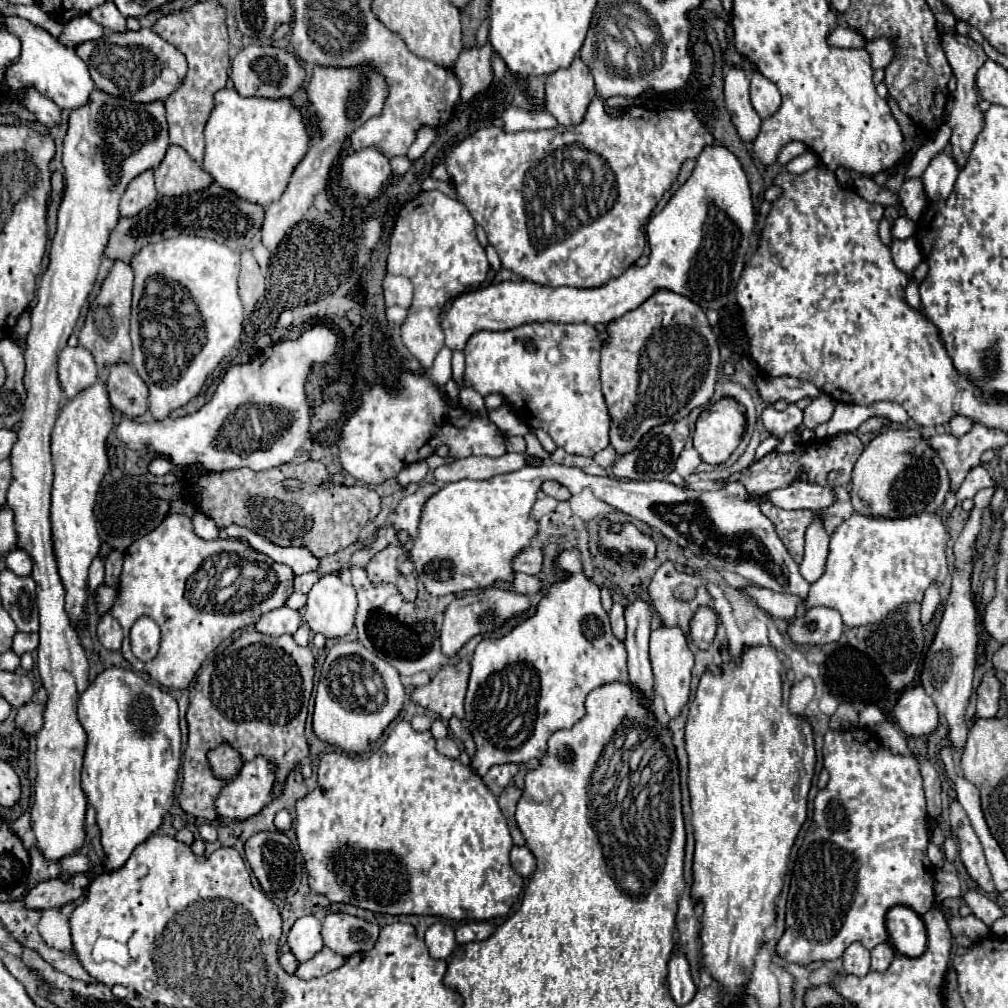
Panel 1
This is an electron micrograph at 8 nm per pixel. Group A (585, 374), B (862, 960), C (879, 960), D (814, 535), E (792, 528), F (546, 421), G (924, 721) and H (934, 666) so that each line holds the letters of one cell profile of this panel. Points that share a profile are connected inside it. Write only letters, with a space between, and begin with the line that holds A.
A F
B
C
D
E
G
H

